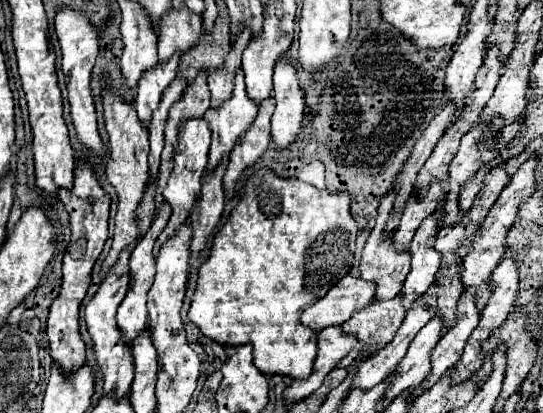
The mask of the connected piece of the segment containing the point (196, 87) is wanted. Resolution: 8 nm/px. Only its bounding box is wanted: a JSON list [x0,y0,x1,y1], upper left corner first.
[156,72,210,208]

